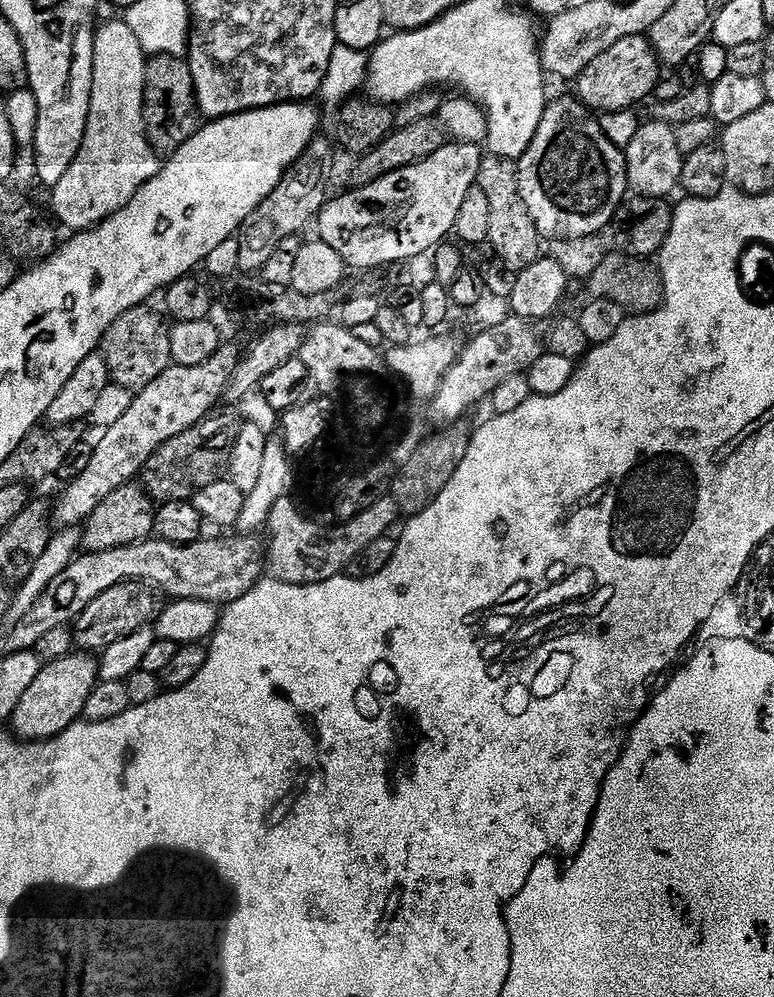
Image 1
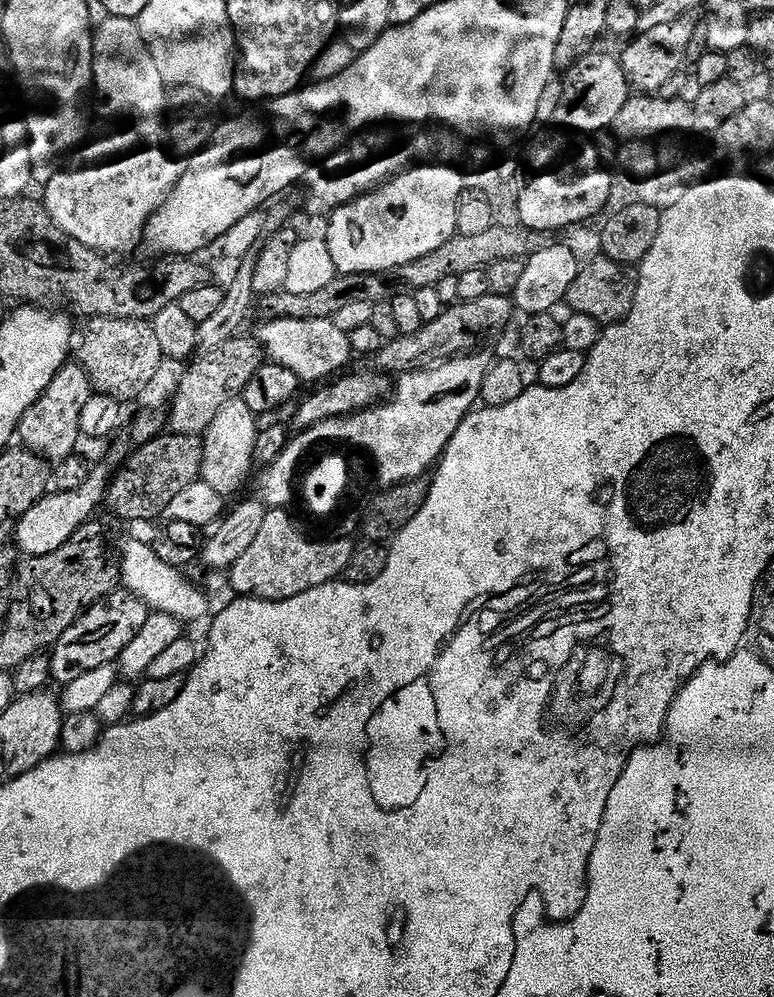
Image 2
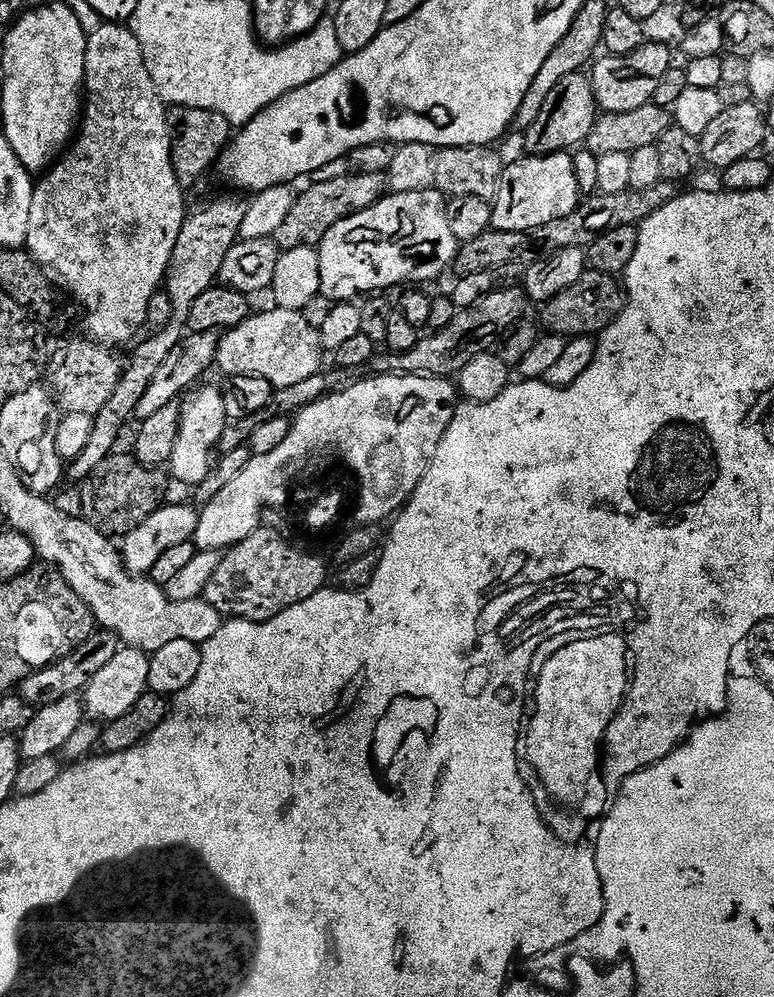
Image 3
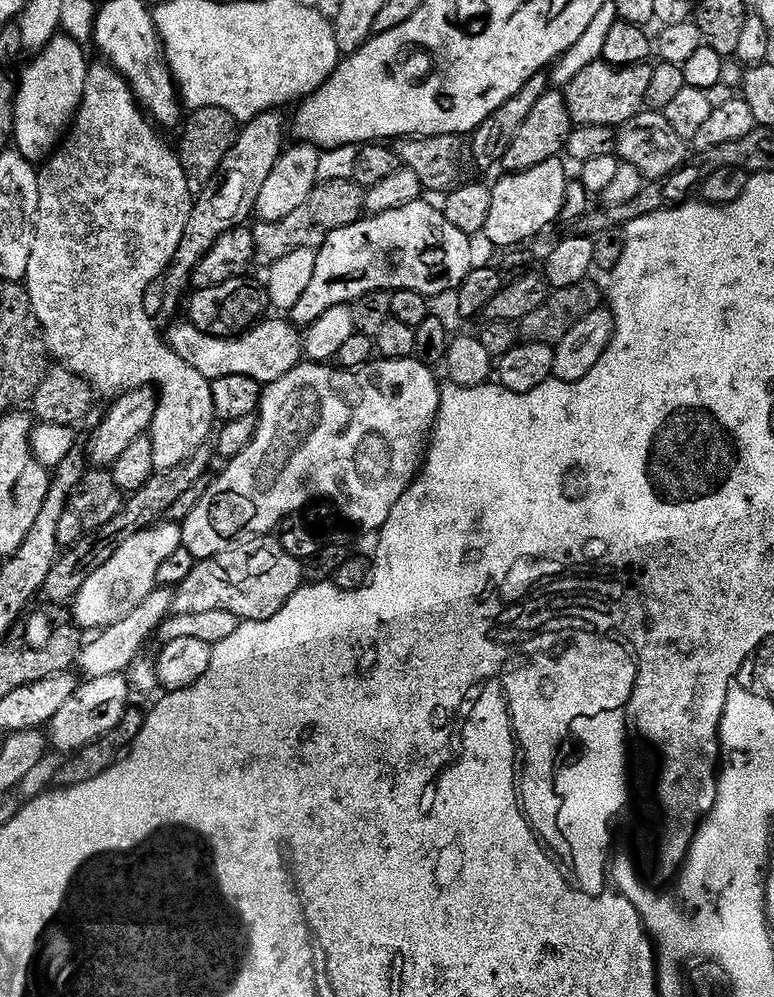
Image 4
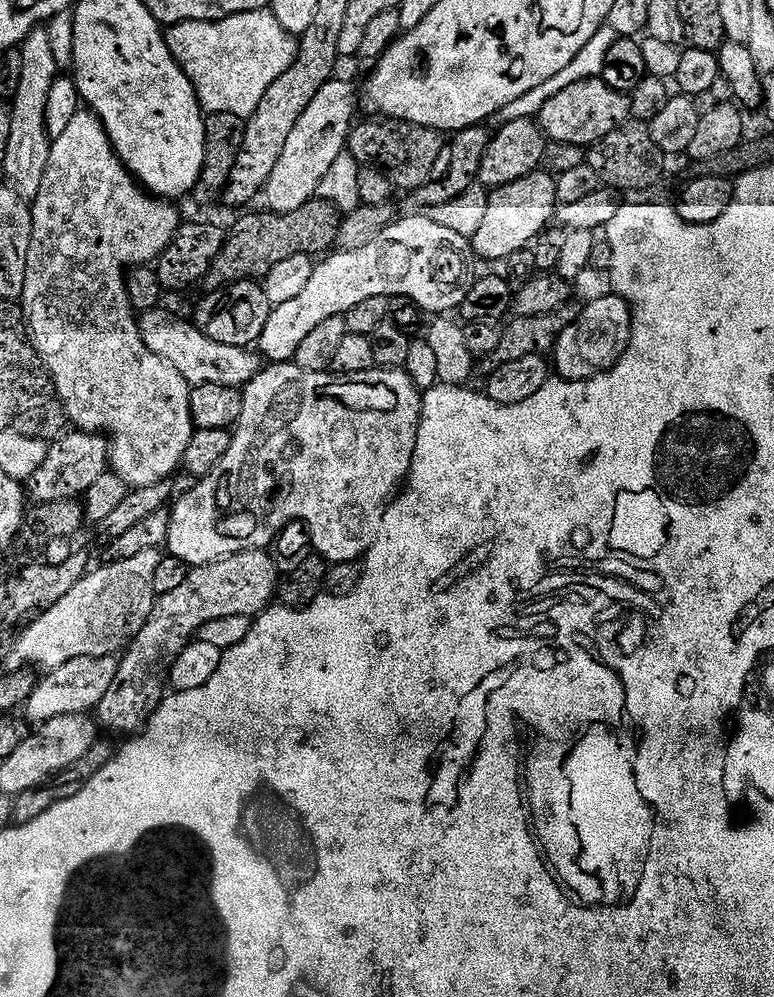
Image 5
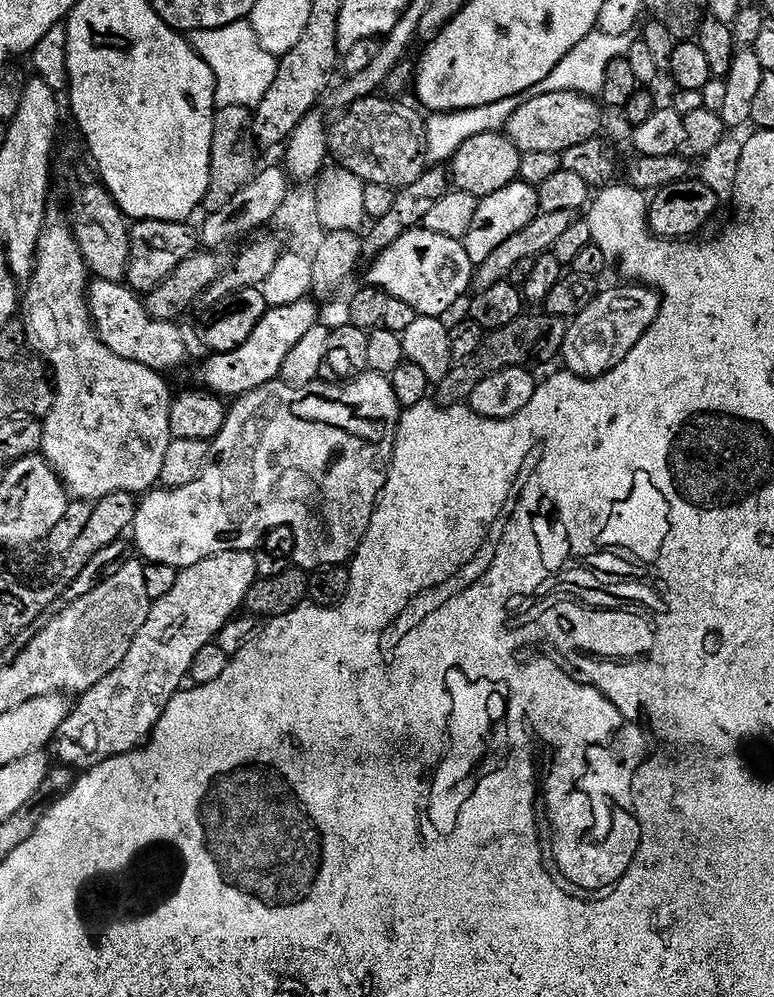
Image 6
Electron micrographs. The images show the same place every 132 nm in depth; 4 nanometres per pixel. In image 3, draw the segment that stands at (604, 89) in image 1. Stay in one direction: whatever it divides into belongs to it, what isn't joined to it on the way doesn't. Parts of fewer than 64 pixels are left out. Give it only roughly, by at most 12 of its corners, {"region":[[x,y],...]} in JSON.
{"region":[[584,70],[554,86],[523,133],[534,156],[575,149],[597,115]]}

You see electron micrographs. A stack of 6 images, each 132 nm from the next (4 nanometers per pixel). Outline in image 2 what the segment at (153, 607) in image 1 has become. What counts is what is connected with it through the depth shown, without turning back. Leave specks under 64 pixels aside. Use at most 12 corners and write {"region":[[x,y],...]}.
{"region":[[127,590],[100,600],[56,640],[52,680],[116,664],[150,615]]}

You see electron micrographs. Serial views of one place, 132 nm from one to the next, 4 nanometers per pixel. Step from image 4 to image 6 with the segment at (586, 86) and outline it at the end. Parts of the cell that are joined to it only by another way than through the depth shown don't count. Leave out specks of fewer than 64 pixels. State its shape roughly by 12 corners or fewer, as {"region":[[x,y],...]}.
{"region":[[539,95],[508,119],[518,150],[559,153],[601,135],[601,105]]}

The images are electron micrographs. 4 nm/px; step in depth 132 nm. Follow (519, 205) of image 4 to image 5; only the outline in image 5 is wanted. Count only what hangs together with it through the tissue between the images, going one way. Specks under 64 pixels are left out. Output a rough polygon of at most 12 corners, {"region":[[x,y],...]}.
{"region":[[556,176],[495,189],[472,250],[508,261],[553,223]]}

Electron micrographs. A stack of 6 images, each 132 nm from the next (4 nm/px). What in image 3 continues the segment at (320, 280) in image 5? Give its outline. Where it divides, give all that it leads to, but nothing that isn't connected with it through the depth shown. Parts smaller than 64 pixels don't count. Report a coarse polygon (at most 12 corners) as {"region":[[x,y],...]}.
{"region":[[392,192],[320,245],[320,296],[424,286],[456,263],[448,200]]}

